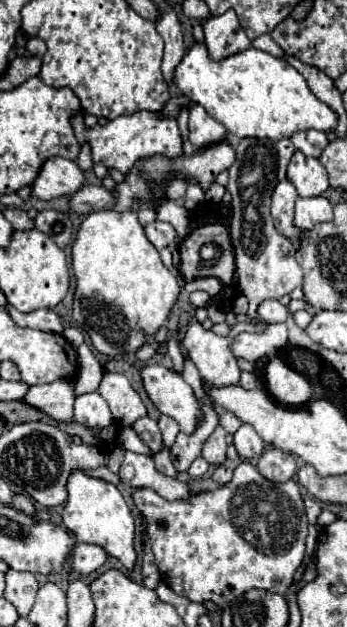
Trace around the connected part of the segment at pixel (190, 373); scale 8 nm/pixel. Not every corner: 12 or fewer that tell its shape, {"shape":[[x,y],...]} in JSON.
{"shape":[[191,359],[185,360],[182,377],[198,399],[212,406],[202,378]]}

